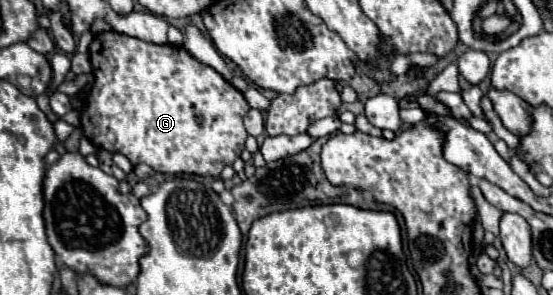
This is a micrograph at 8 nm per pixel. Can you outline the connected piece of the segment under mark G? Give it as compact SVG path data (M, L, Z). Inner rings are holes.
M103 32L93 38L89 56L95 80L83 102L81 130L93 146L121 152L133 166L143 162L163 174L219 176L223 166L233 164L241 156L247 138L243 116L249 112L249 104L219 72L195 60L185 48L173 44L157 46L119 32Z

